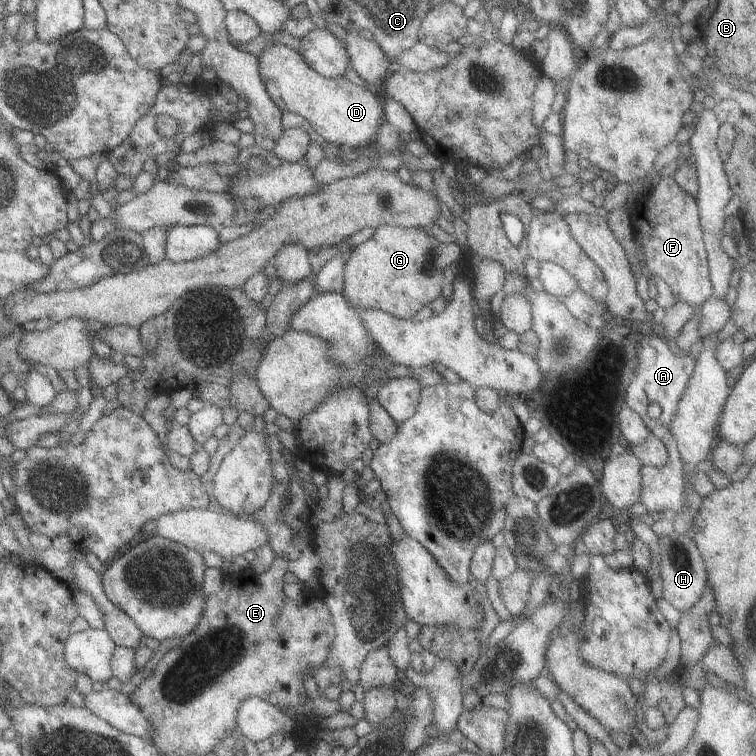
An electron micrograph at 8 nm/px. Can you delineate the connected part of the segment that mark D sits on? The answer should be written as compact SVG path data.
M268 44L257 58L259 76L266 93L282 111L301 116L320 135L322 142L347 150L360 150L370 144L384 122L384 104L376 98L369 85L353 84L344 76L325 78L319 76L298 50L282 44Z

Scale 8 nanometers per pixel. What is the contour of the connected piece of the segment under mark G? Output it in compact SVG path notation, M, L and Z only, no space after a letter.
M381 224L372 238L352 248L343 273L342 294L347 302L412 319L423 307L447 293L444 270L458 262L464 250L455 243L438 242L428 229Z

